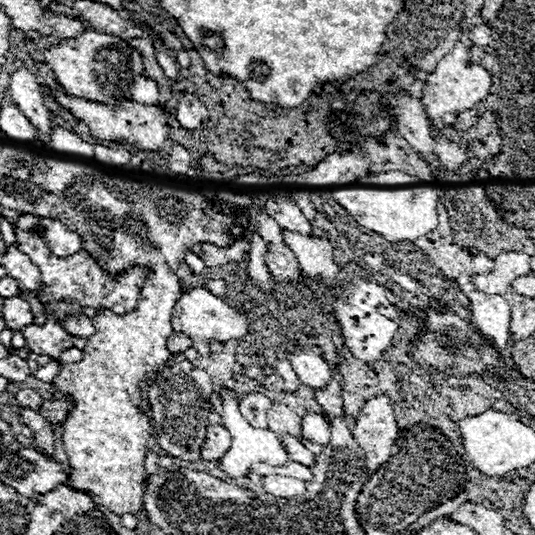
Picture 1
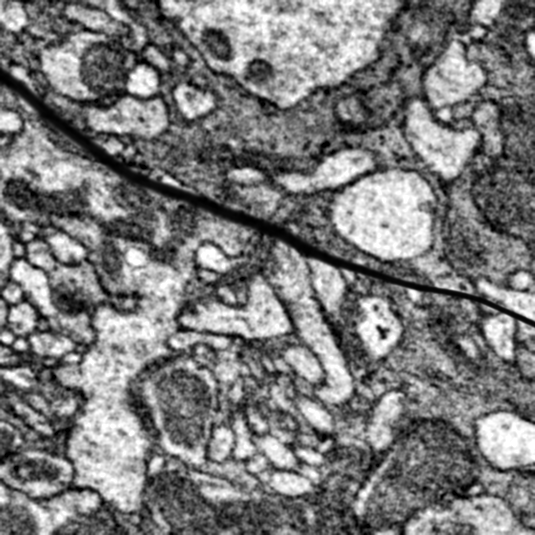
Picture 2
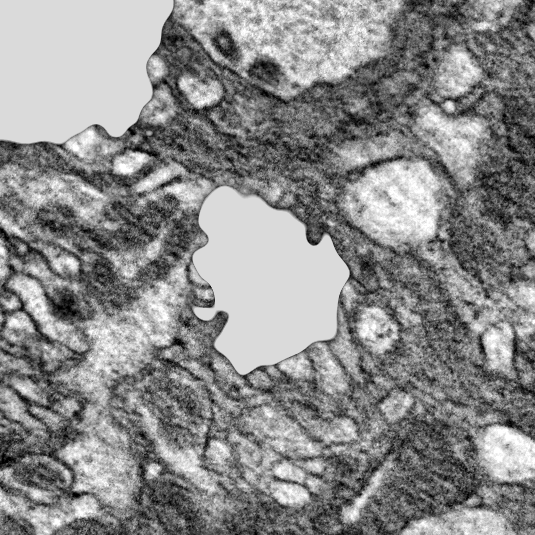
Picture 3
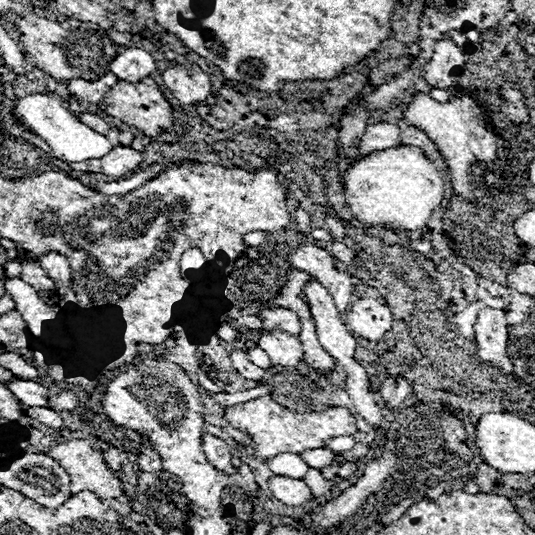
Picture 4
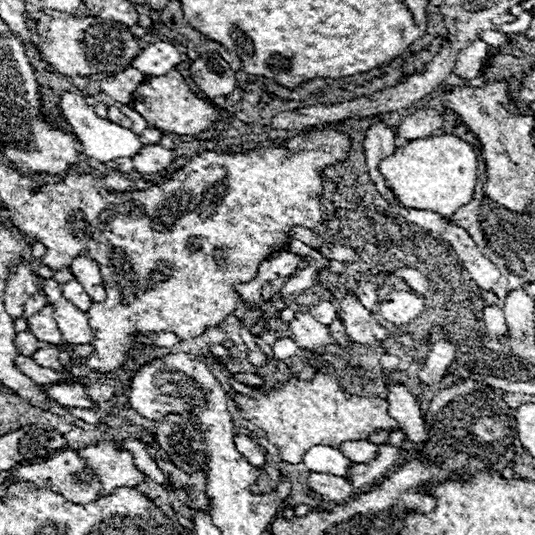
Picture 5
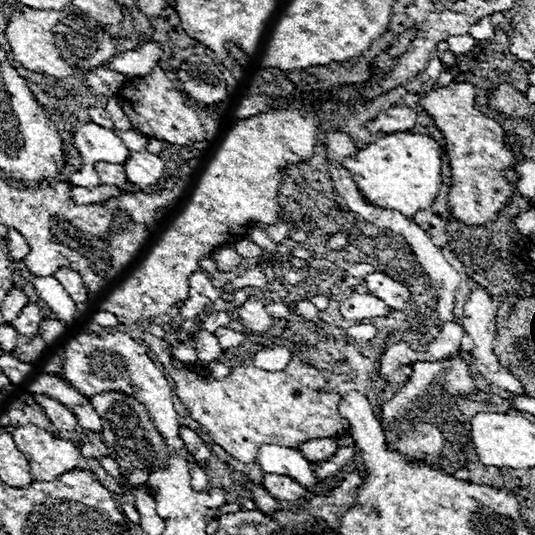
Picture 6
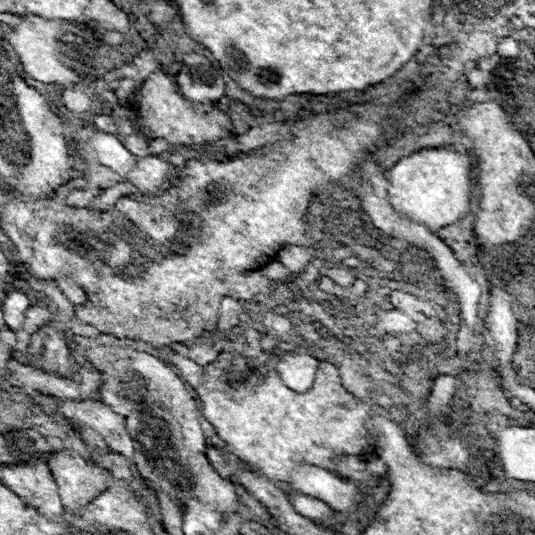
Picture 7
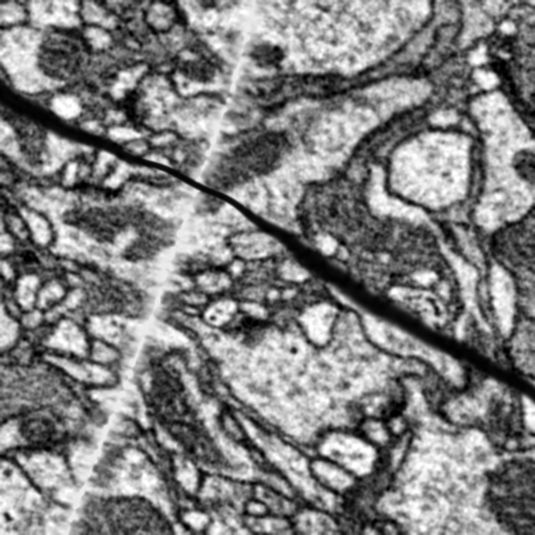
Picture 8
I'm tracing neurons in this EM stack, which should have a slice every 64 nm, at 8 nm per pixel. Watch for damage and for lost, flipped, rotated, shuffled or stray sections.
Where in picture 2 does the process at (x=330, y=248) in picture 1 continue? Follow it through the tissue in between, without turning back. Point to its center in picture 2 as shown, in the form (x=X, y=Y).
(x=330, y=285)

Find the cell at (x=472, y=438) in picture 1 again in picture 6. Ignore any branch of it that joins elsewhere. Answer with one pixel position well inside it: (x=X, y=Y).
(x=503, y=440)

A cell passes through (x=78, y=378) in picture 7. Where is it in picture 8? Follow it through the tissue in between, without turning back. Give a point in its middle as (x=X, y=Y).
(x=103, y=354)

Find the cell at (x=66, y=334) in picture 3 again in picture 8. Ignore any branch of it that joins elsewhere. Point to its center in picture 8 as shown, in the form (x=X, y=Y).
(x=67, y=336)

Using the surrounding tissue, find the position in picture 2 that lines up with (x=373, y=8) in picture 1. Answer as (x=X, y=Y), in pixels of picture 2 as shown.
(x=371, y=6)

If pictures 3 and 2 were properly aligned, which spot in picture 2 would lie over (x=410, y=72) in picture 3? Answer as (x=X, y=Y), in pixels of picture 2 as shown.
(x=407, y=79)

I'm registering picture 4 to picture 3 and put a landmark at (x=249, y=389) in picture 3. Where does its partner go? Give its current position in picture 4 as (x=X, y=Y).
(x=242, y=383)

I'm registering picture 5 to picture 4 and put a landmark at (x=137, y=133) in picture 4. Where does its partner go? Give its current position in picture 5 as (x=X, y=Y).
(x=164, y=128)

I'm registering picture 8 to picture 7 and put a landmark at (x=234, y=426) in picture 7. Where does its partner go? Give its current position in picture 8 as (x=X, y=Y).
(x=251, y=387)

